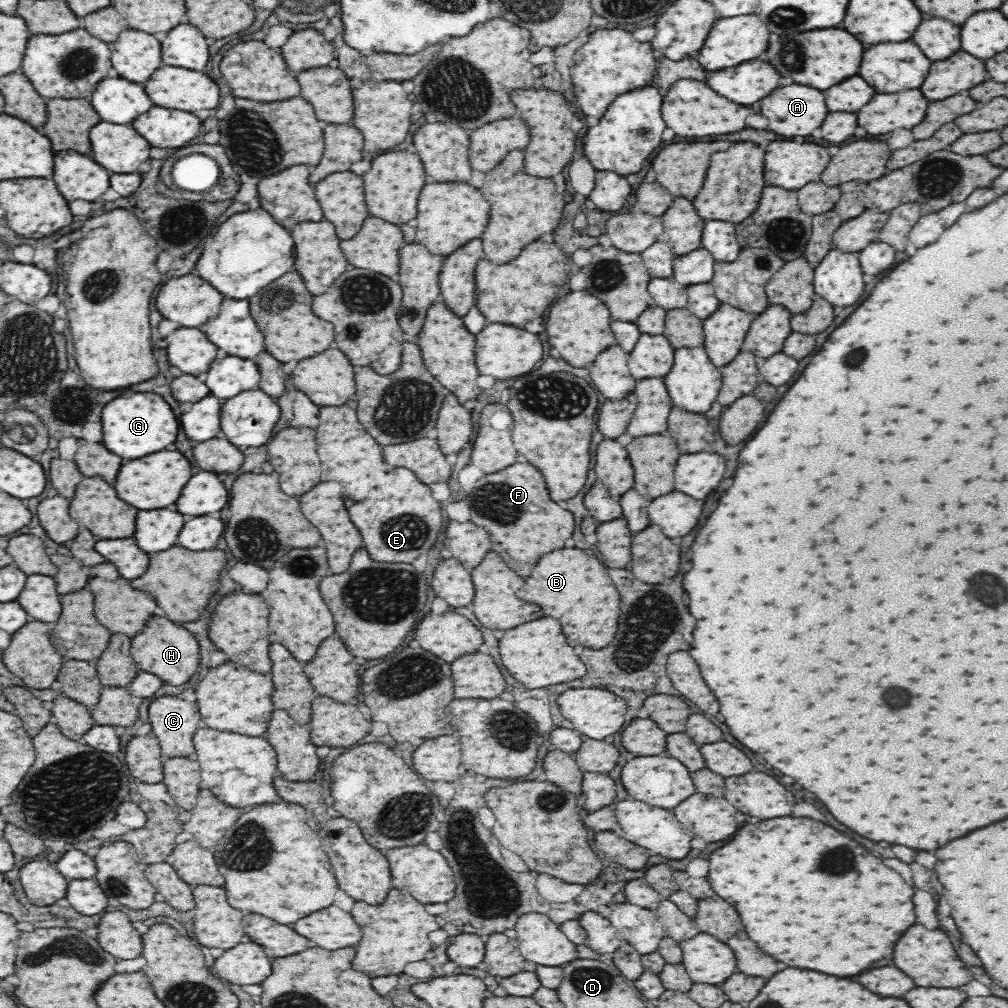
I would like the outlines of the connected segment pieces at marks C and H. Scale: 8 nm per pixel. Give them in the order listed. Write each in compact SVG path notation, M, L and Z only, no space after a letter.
M172 695L157 697L149 704L152 735L158 739L164 758L193 756L194 732L200 728L196 704Z
M153 615L148 618L144 628L136 636L130 638L131 654L139 670L160 676L162 680L168 680L170 684L184 684L190 680L190 676L198 668L198 642L189 630L179 623L170 622L166 618Z

